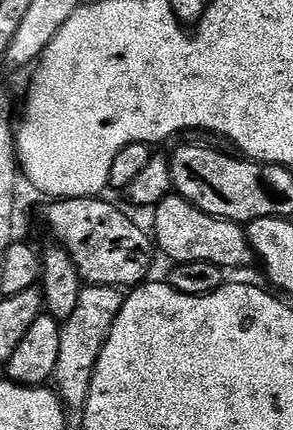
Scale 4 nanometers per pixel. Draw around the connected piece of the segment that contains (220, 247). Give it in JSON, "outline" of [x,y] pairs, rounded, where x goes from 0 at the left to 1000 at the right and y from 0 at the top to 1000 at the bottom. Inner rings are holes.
{"outline":[[[584,447],[543,479],[522,481],[526,535],[519,553],[536,579],[584,600],[584,612],[693,609],[737,614],[761,630],[812,628],[823,619],[870,616],[874,593],[853,570],[850,542],[816,519],[782,516],[683,493],[642,465]]]}

